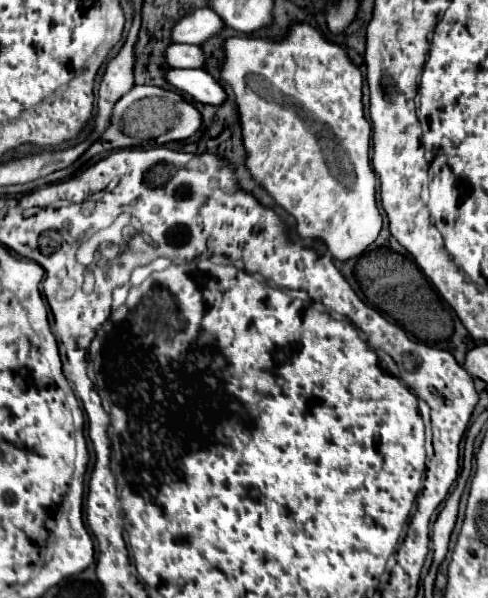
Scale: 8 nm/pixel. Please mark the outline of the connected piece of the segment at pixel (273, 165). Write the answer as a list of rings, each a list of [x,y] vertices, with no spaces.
[[[295,23],[287,37],[283,41],[275,39],[257,39],[257,37],[231,37],[225,41],[225,61],[221,69],[221,77],[233,87],[237,95],[237,105],[239,105],[239,115],[241,115],[241,127],[243,127],[243,143],[247,149],[247,169],[251,171],[253,179],[259,181],[269,195],[297,219],[297,233],[301,237],[311,237],[311,239],[321,239],[327,245],[329,255],[335,259],[349,259],[355,255],[361,255],[379,235],[381,231],[381,215],[377,211],[375,203],[375,185],[377,177],[373,173],[371,161],[369,161],[369,141],[371,141],[371,125],[363,115],[363,103],[361,103],[361,87],[363,87],[363,77],[361,71],[351,63],[347,53],[335,45],[325,41],[313,27],[305,23]]]

